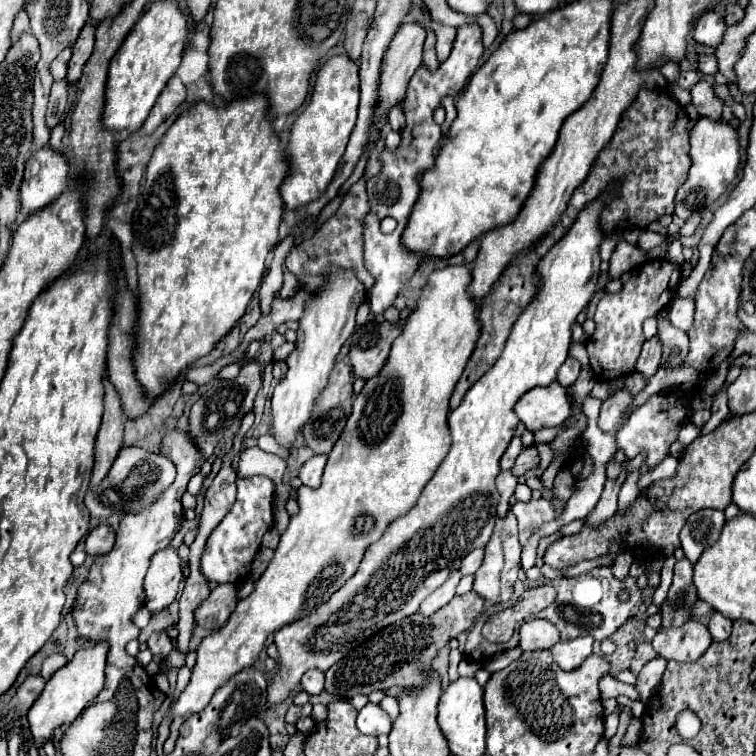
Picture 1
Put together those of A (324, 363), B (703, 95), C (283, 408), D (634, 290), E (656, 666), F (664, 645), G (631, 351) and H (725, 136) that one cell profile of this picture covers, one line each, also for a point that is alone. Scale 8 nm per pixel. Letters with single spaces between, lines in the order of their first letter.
A C
B
D G
E
F
H

